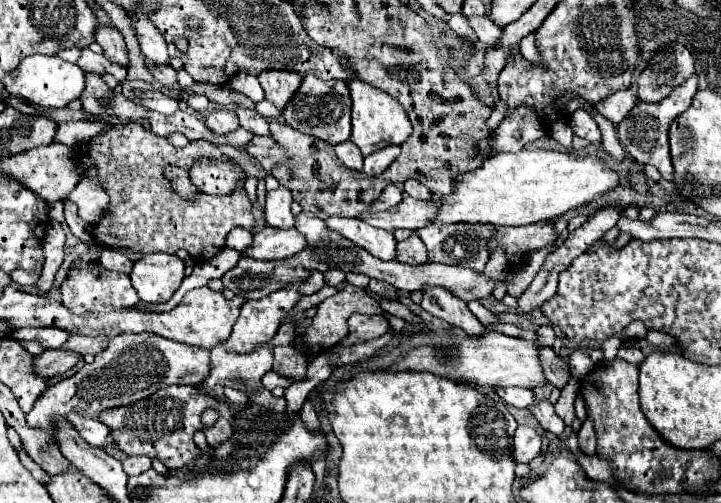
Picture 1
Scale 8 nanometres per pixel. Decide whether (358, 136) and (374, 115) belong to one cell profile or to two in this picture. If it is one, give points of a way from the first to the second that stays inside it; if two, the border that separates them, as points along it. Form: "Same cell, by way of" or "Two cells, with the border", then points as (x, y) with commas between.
Same cell, by way of (373, 125)

